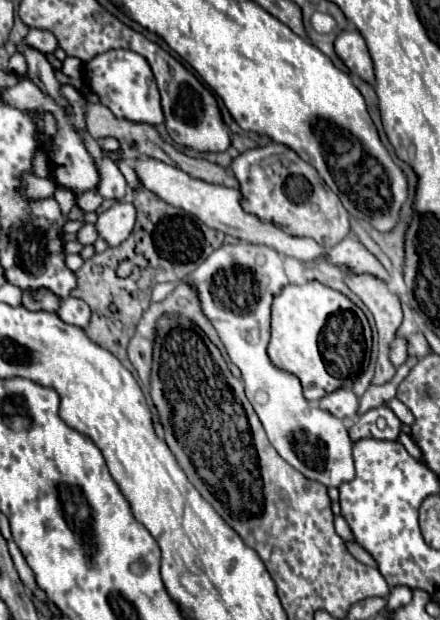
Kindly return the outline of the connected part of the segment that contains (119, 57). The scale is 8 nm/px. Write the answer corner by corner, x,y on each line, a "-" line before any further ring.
112,49
96,55
92,61
86,63
86,79
90,89
98,95
100,103
106,105
114,113
114,117
134,123
146,123
152,127
164,121
156,81
148,61
142,55
128,49

